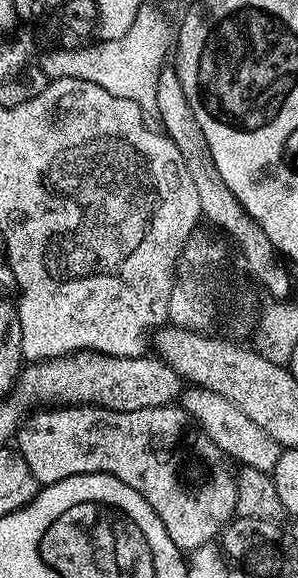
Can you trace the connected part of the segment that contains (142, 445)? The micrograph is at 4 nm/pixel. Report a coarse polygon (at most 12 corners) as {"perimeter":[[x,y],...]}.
{"perimeter":[[181,406],[35,410],[36,485],[104,472],[180,550],[236,515],[233,464]]}

